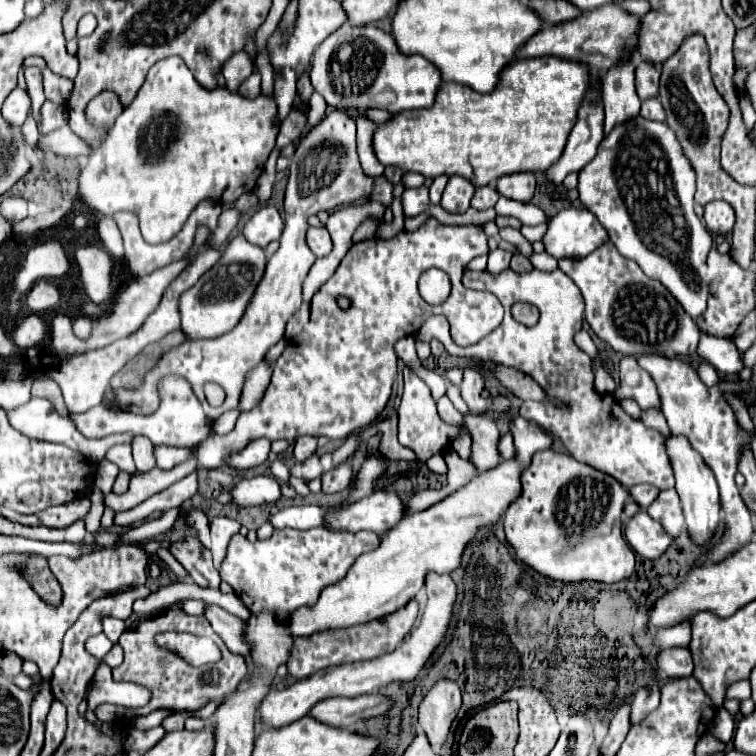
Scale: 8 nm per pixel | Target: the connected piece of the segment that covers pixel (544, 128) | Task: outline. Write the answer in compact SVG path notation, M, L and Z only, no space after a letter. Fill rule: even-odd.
M554 56L512 60L502 68L500 80L490 94L478 94L462 84L442 82L432 108L392 116L374 130L372 148L382 166L418 172L424 178L462 176L474 186L486 186L502 174L546 172L564 150L586 88L588 68L578 62L566 62Z

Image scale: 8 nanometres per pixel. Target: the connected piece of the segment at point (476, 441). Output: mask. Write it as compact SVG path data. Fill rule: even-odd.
M466 416L466 426L472 436L472 448L470 448L470 462L476 466L478 472L492 470L498 466L498 428L492 424L488 418L478 418L478 416Z

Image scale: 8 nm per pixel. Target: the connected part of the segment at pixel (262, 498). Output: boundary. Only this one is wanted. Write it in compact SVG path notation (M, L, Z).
M256 476L252 480L242 480L230 488L232 504L246 508L246 506L260 506L280 498L280 484L270 476Z

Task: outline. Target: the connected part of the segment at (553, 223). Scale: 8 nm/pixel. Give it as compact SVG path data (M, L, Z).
M564 208L548 220L548 230L542 238L544 248L554 258L582 258L594 252L598 244L608 240L606 230L594 220L586 208Z

